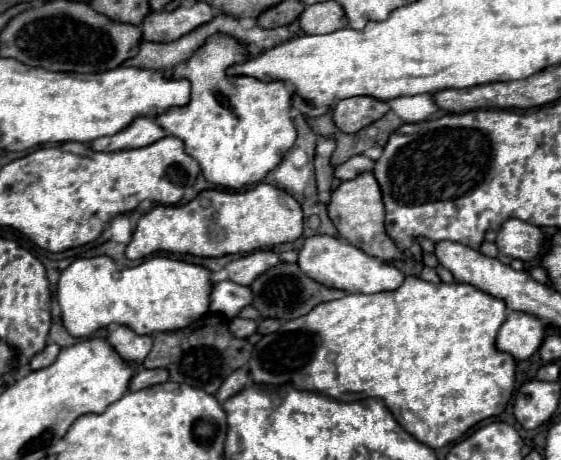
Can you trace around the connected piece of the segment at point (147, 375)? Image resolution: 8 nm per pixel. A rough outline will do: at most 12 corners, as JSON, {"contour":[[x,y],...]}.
{"contour":[[164,368],[138,370],[130,390],[142,390],[160,382],[168,382]]}

